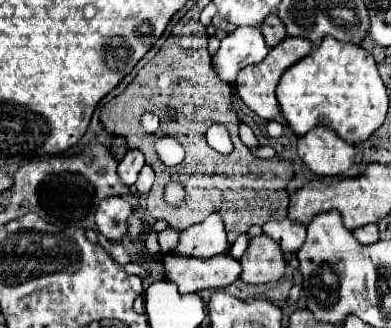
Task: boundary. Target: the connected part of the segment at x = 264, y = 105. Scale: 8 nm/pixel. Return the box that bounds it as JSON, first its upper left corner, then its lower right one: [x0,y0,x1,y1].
[235,38,313,118]

